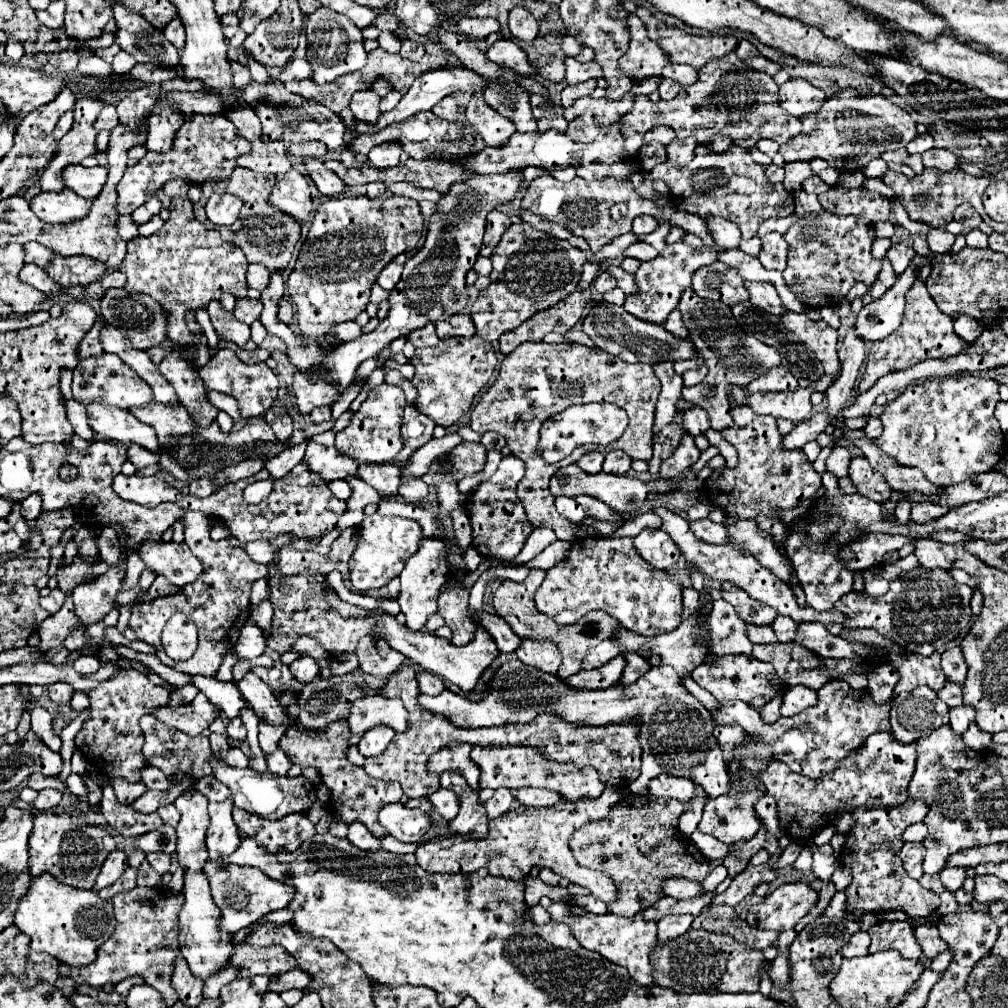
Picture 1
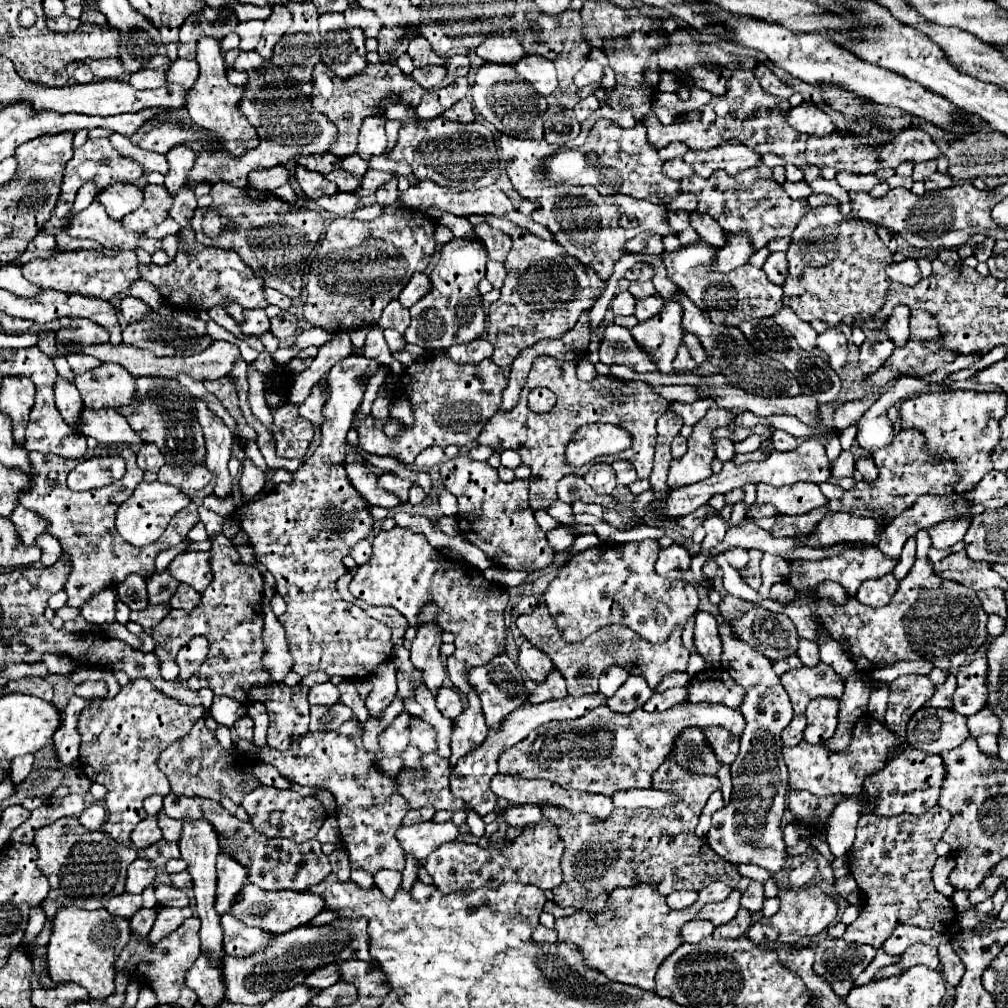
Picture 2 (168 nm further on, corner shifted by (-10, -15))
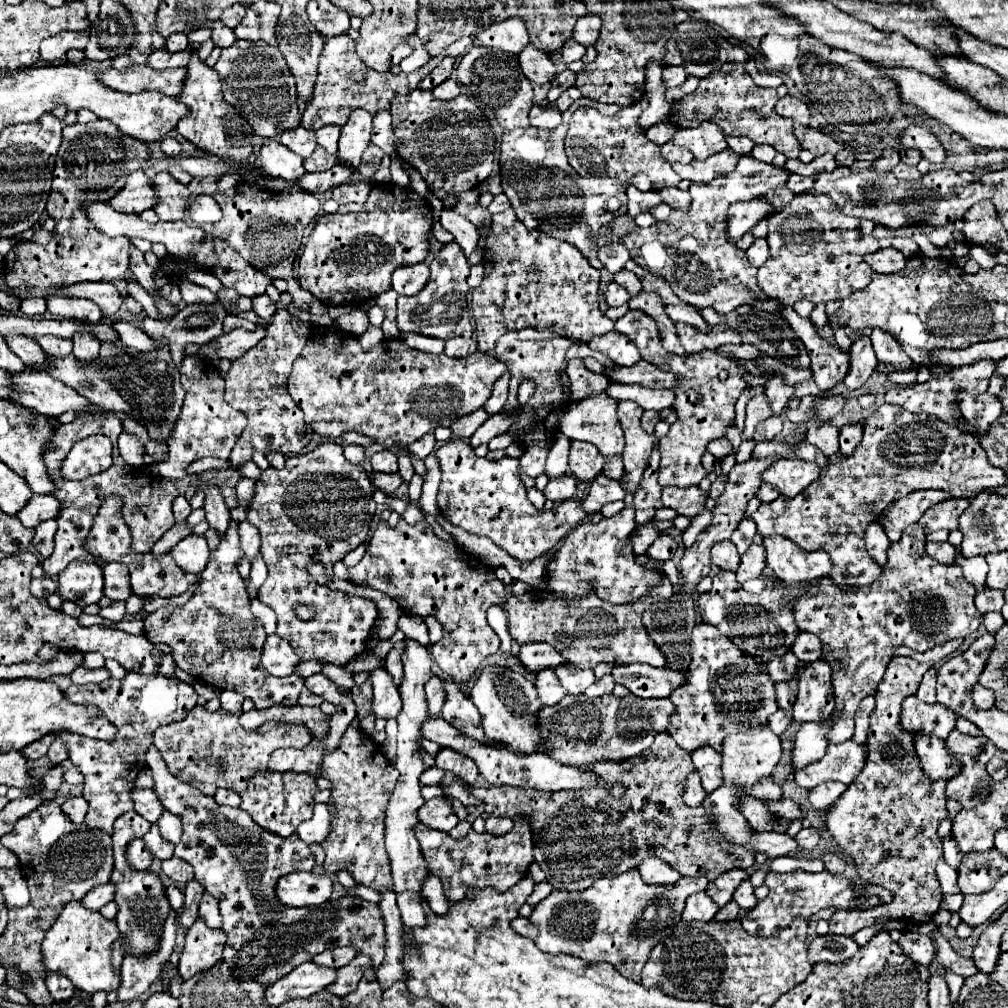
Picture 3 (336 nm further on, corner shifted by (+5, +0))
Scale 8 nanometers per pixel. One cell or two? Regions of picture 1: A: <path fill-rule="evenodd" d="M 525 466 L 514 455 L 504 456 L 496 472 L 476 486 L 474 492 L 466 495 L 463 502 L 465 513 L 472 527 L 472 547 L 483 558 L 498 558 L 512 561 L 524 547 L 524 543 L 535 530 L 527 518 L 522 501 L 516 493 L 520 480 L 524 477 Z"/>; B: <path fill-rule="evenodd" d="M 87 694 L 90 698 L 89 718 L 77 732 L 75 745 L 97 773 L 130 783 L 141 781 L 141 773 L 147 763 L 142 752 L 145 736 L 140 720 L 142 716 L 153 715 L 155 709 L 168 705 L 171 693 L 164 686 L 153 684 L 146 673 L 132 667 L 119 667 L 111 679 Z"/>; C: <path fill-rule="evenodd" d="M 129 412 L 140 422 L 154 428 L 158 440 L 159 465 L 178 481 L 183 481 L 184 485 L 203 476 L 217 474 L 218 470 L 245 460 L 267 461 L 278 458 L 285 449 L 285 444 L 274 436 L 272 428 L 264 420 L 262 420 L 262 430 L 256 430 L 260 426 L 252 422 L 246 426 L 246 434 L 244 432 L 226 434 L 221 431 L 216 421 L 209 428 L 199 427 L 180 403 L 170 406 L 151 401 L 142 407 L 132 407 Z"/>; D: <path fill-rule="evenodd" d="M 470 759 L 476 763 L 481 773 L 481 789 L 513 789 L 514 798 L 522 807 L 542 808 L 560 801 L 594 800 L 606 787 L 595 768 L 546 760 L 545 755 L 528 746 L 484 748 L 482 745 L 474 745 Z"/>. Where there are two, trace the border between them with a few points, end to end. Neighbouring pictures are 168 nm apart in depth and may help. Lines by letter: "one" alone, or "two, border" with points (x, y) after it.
A: one
B: one
C: one
D: two, border (513, 791), (523, 786), (546, 788), (554, 791), (562, 800)

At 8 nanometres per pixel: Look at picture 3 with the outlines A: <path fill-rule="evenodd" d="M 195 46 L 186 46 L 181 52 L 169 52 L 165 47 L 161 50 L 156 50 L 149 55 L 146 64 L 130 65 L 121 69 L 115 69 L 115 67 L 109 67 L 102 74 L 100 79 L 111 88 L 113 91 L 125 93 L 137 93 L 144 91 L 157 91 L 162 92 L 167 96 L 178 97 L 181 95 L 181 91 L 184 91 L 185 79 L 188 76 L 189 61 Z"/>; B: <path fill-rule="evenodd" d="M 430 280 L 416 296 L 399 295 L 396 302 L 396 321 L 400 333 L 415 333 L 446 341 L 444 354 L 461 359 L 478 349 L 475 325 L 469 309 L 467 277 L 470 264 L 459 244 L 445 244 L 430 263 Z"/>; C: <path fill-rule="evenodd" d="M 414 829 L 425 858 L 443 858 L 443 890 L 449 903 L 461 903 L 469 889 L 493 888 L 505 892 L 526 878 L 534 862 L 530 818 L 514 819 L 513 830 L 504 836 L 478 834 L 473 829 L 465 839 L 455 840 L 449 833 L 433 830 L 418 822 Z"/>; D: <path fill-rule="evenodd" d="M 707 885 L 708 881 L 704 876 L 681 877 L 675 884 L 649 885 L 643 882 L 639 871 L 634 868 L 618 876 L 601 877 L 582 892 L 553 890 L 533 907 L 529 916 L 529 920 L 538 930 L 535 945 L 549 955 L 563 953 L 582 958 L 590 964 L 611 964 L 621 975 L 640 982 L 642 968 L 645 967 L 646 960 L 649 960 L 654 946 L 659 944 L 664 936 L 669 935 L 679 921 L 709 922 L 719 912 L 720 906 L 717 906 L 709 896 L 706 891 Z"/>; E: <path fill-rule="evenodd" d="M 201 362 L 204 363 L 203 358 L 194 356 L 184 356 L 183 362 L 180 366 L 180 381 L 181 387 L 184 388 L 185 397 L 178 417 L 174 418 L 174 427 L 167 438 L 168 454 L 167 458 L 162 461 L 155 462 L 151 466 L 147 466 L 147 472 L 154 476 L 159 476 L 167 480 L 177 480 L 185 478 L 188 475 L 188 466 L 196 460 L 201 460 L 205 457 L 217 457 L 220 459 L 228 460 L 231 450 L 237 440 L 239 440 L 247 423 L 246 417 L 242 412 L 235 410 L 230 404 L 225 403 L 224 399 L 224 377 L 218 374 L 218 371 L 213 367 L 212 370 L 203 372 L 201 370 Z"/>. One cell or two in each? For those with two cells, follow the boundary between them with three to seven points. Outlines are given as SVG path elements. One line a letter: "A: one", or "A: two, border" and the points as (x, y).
A: two, border (145, 64), (156, 68), (185, 67)
B: two, border (474, 336), (468, 338), (456, 336), (446, 341)
C: one
D: two, border (705, 891), (693, 893), (685, 901), (681, 915), (682, 919)
E: one

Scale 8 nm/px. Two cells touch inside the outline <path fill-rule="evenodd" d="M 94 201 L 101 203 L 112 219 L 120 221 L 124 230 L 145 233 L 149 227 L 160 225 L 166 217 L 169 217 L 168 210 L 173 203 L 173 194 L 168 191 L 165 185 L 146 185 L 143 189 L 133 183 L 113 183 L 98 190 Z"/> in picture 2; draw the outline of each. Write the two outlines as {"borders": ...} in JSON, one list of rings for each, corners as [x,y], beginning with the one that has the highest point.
{"borders":[[[[113,183],[98,190],[94,201],[101,203],[112,219],[120,221],[123,215],[135,211],[142,203],[142,188],[133,183]]],[[[146,185],[141,192],[143,198],[140,207],[135,211],[123,215],[120,220],[124,230],[145,233],[149,227],[160,225],[166,217],[173,203],[173,194],[165,185]]]]}

